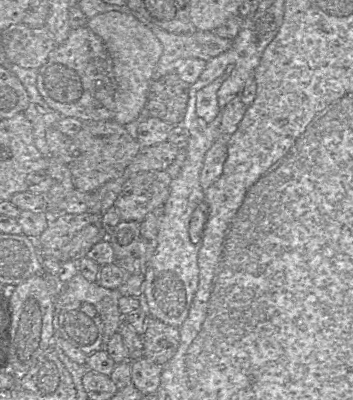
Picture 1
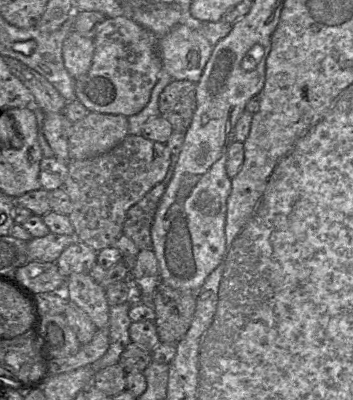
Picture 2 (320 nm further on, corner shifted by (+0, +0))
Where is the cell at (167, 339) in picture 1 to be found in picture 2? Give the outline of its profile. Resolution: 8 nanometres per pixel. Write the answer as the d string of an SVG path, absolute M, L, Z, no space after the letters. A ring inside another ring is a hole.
M160 281L153 300L160 342L177 344L191 325L195 307L195 292L176 290Z

